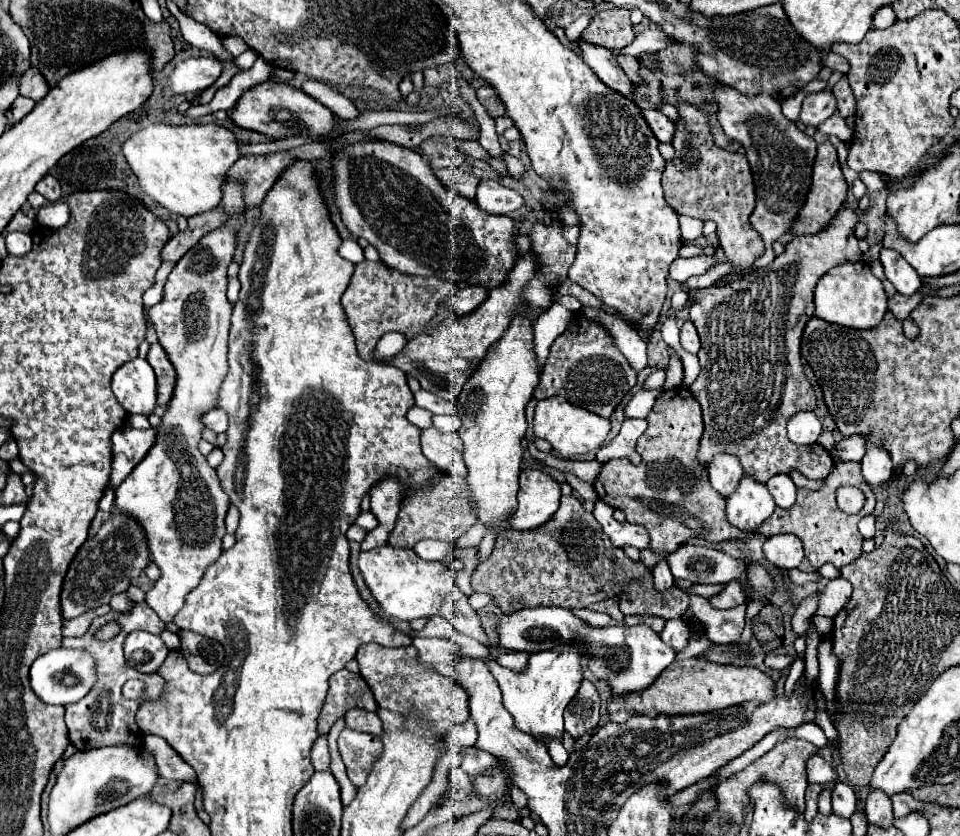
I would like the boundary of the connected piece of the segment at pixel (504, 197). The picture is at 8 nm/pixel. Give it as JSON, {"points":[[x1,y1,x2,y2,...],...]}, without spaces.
{"points":[[481,179,477,187,477,205,489,213,513,213,525,205,521,193,517,189,505,187,495,179]]}

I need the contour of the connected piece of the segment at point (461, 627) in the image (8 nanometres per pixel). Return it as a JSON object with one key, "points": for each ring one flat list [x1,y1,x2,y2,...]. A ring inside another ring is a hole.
{"points":[[383,545,383,547,371,549,371,551,361,551,357,567,359,567,363,581,369,587,373,599,381,605,381,609,385,611,387,617,411,623,413,619,441,613,457,627,457,631,483,643,491,651,491,655,495,655,497,663,501,663,503,667,523,669,527,665,527,659,529,659,527,653,507,655,499,647,491,645,485,629,481,627,481,619,479,619,477,611,467,603,467,595,457,587,453,569,445,567,443,563,423,561,421,557,417,557,417,553,413,549,393,549,391,545]]}

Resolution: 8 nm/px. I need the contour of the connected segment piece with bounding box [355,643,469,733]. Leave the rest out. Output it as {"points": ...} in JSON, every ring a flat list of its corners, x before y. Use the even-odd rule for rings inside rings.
{"points":[[365,643,359,647,355,659,361,669,361,676,374,693,380,708,397,713,401,707,405,707,405,699,413,699,413,703,421,703,421,707,425,707,425,715,437,723,437,731,445,733,469,719,465,691,461,691,453,679,441,673,421,671,421,667,413,667,413,659,417,659,417,649,413,645,389,649,379,643]]}

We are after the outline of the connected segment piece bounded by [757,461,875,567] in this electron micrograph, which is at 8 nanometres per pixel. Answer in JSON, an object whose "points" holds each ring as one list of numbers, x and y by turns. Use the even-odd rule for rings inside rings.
{"points":[[853,461,835,463,833,471,829,473,829,477,825,479,825,485,819,491,799,489,797,503,789,511,775,509,775,513,757,529,757,533,763,533,767,537,779,535,779,533,793,533,803,541,807,559,811,561,813,567,821,567,827,561,831,561,835,567,843,567,843,565,855,561,861,555,863,535,859,533,857,523,865,515,869,515,873,509,875,509,875,495,873,495,873,491,869,489,869,485,865,483,865,479,861,475,861,463,853,463],[843,485,853,485,853,487,857,487,865,493,865,499,867,499,865,507,857,515,847,515,837,507,835,491]]}

